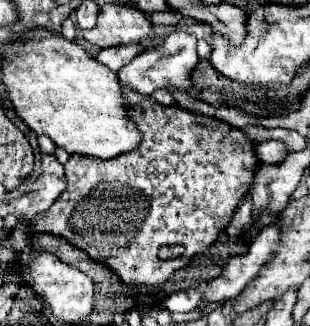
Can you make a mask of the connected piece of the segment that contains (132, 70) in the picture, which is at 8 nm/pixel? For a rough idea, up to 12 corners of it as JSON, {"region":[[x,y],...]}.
{"region":[[175,30],[117,72],[121,90],[187,90],[197,38]]}

